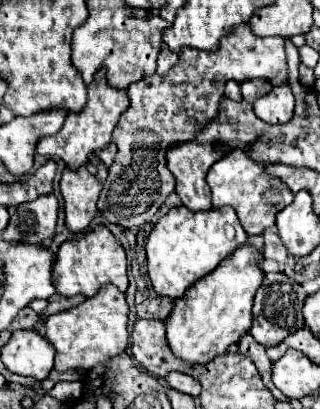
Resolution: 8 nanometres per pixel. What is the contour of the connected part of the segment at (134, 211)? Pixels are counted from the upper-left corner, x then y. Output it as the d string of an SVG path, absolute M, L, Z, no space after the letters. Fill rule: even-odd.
M238 25L232 35L222 39L216 51L182 49L178 63L164 75L150 75L128 87L130 107L122 113L112 141L118 145L118 153L110 167L104 189L100 191L98 211L114 225L124 229L140 227L160 209L162 201L174 191L174 177L166 167L166 149L176 139L176 127L186 127L186 141L194 139L204 125L208 125L220 107L226 81L268 79L272 85L288 81L286 53L282 37L254 37L250 25Z

